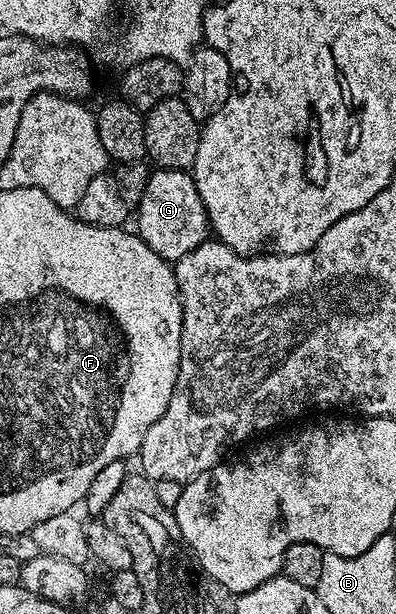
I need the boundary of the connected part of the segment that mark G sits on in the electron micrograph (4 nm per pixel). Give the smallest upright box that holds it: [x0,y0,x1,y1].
[134,170,210,261]

